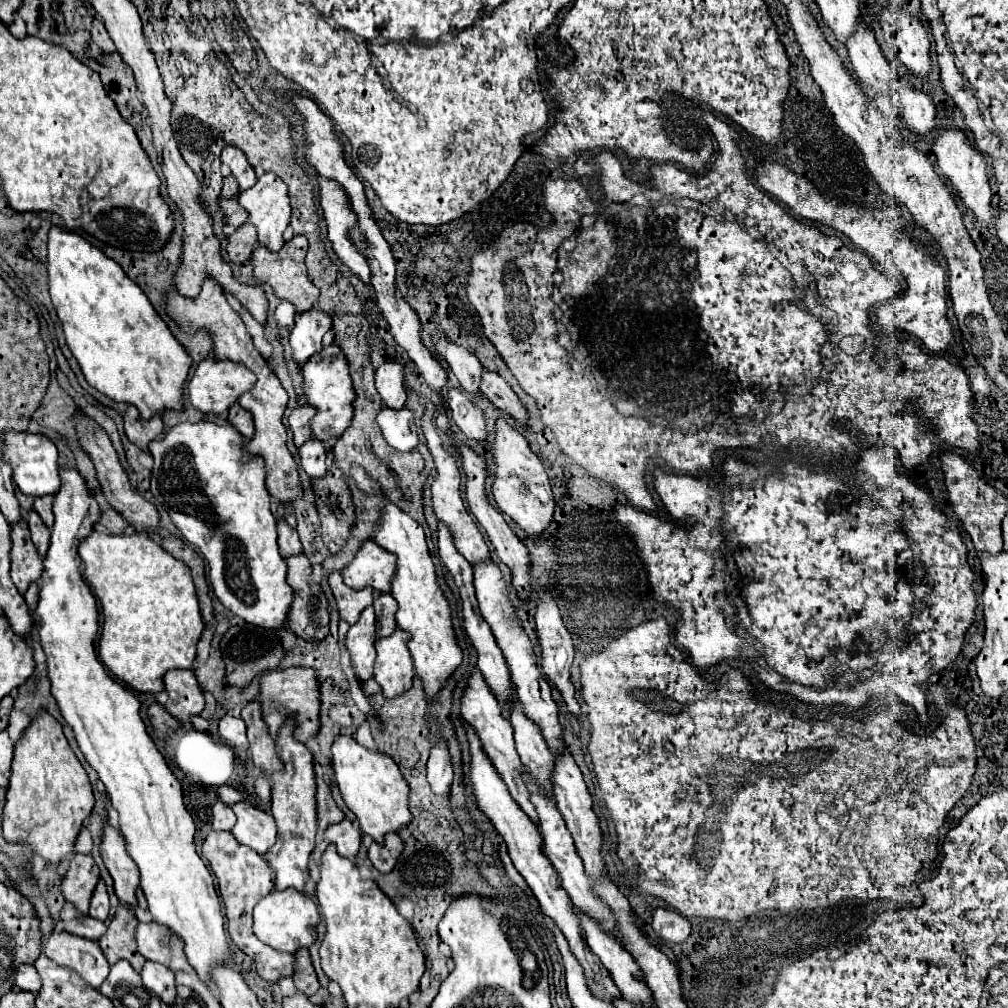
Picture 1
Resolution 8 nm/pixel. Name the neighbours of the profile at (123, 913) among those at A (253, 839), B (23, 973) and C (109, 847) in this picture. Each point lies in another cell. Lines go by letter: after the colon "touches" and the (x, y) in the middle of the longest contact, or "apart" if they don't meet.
A: apart
B: apart
C: touches (127, 906)

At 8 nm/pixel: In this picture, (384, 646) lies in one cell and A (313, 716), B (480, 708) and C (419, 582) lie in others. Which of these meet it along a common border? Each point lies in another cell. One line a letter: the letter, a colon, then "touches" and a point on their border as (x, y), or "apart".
A: apart
B: apart
C: touches (408, 648)

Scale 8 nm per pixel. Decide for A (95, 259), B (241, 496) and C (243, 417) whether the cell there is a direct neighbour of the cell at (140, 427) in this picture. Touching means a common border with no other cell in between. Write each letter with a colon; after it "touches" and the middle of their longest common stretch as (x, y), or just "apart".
A: touches (139, 413)
B: touches (154, 440)
C: apart

